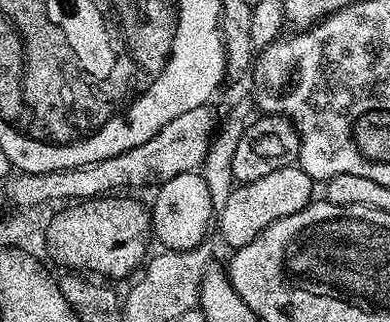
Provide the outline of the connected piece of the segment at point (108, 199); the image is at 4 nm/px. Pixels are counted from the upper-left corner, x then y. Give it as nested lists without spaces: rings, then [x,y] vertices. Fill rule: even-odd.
[[[106,195],[91,197],[88,201],[69,203],[64,206],[55,219],[51,219],[51,243],[53,260],[57,257],[67,259],[70,264],[90,265],[122,269],[133,265],[135,259],[144,262],[145,236],[150,236],[148,226],[137,225],[147,213],[147,205],[136,201],[133,195]]]

